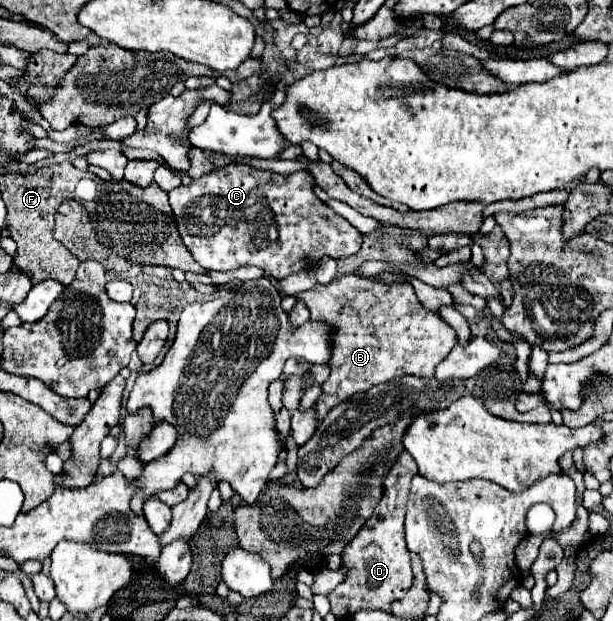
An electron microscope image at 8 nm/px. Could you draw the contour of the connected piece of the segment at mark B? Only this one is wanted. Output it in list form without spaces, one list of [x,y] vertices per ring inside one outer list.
[[[344,275],[340,279],[334,279],[328,285],[316,283],[310,291],[302,291],[296,297],[306,301],[306,307],[310,309],[310,315],[312,315],[310,319],[326,321],[336,327],[336,335],[332,339],[332,359],[328,363],[330,377],[324,381],[324,387],[322,387],[324,393],[318,399],[316,407],[308,409],[306,413],[292,415],[292,433],[298,445],[304,445],[312,437],[316,429],[316,421],[322,421],[334,405],[344,403],[350,395],[368,391],[372,385],[392,381],[394,377],[400,377],[400,375],[434,377],[436,365],[448,357],[448,351],[452,351],[454,345],[458,345],[456,331],[452,331],[452,327],[448,327],[448,323],[444,323],[438,313],[426,309],[418,301],[410,283],[382,283],[378,277],[364,279],[356,275]]]

